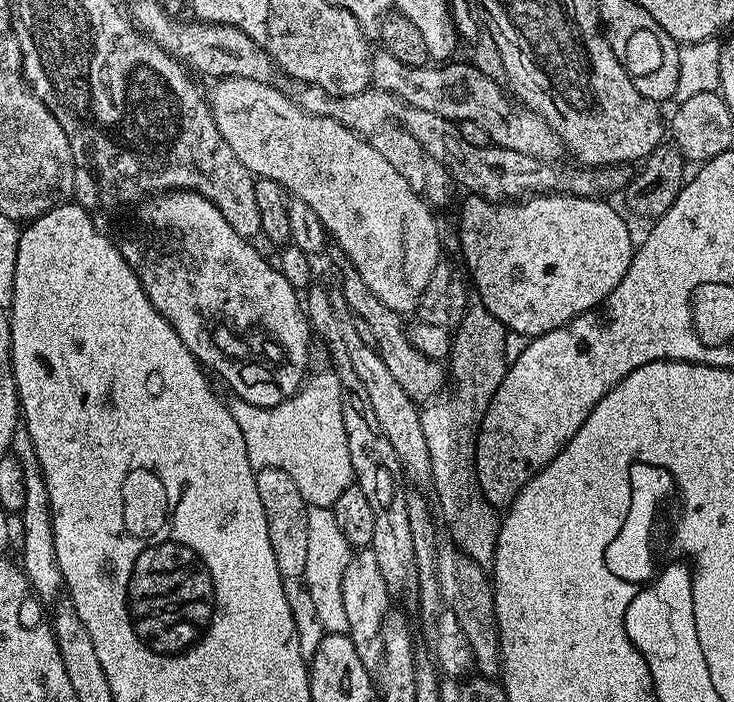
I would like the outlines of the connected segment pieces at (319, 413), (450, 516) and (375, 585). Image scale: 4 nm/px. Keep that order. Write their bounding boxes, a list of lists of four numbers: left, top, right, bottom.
[[230,371,354,508],[419,303,509,566],[342,547,390,670]]

